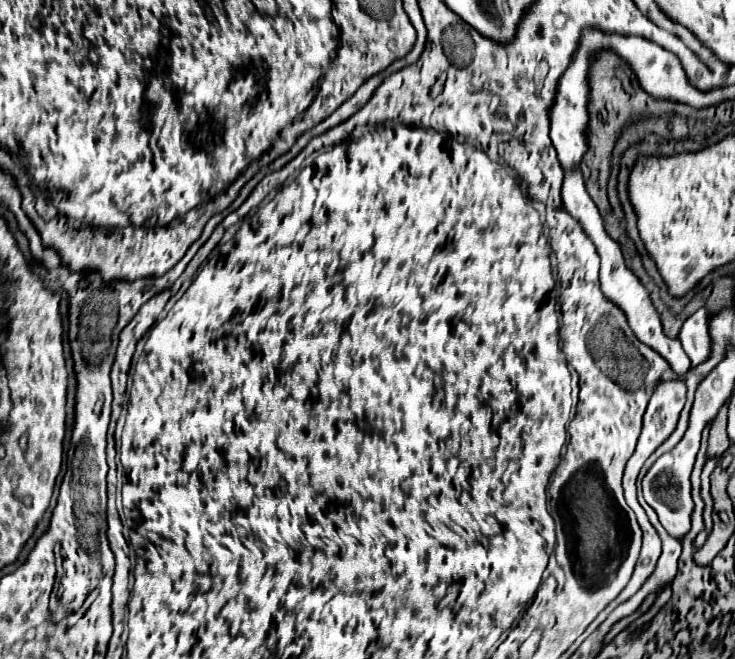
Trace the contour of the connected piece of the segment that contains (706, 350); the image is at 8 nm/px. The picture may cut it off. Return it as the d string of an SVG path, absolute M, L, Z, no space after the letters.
M699 309L691 315L679 333L679 341L685 353L691 357L693 367L705 363L711 355L711 337L709 337L709 315L705 309Z

